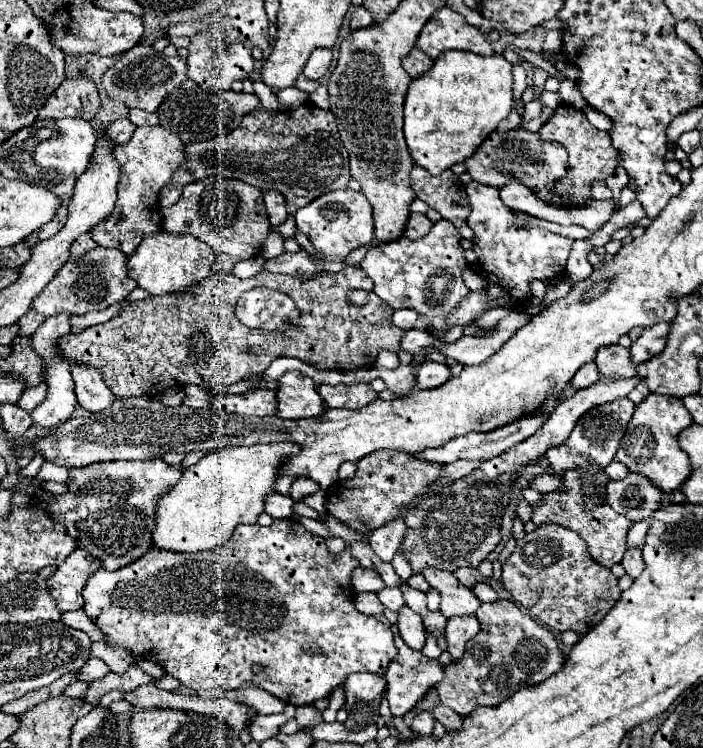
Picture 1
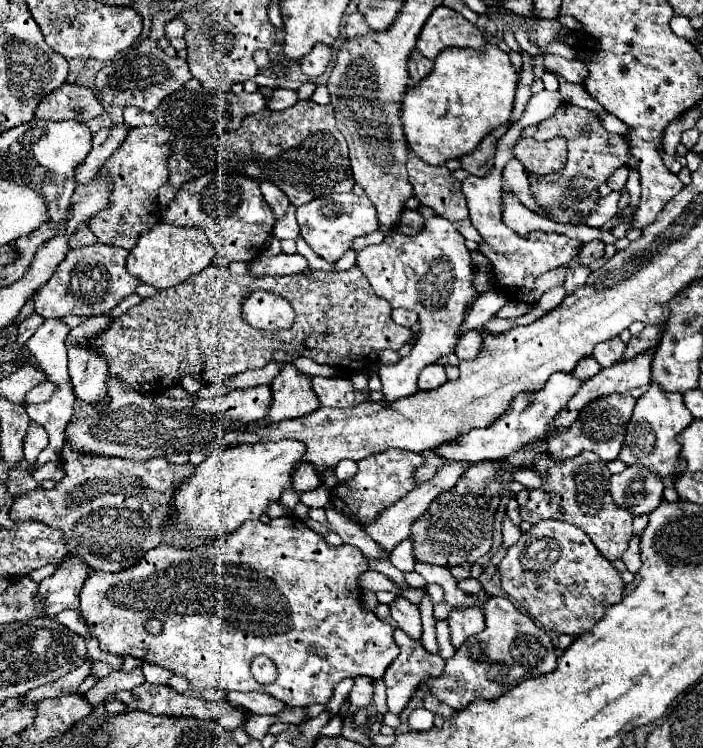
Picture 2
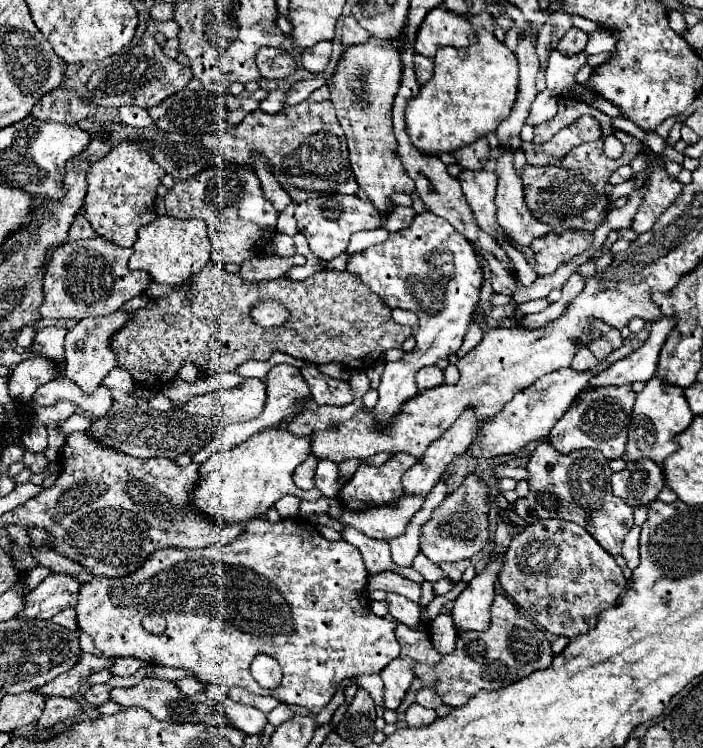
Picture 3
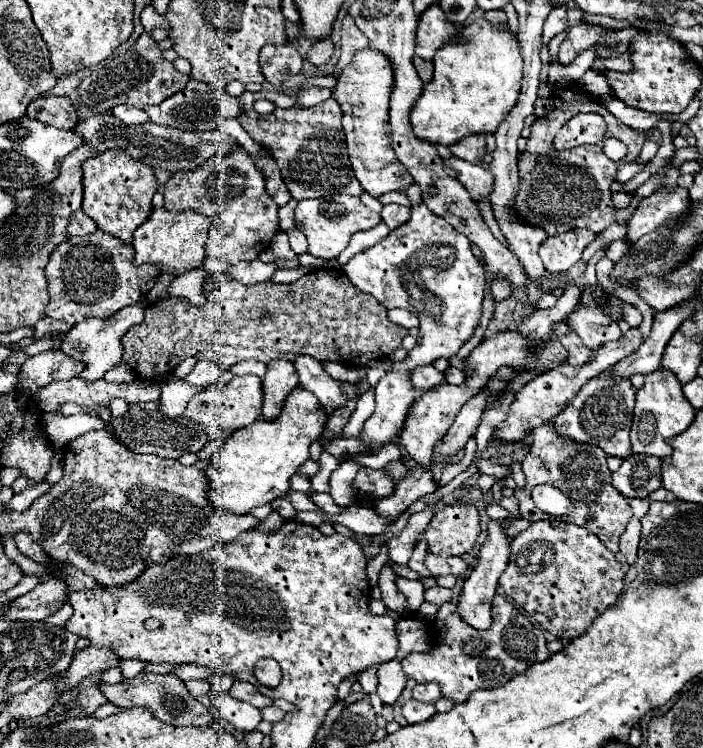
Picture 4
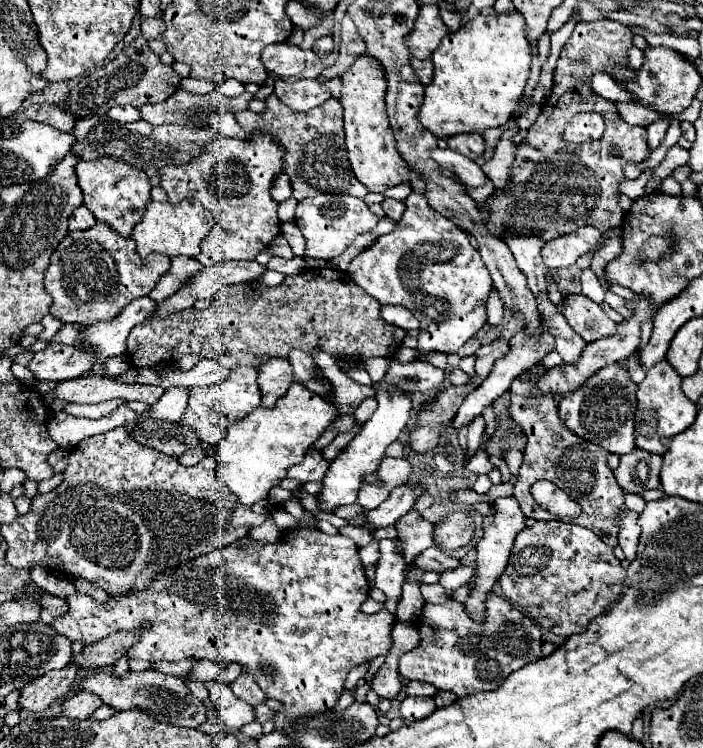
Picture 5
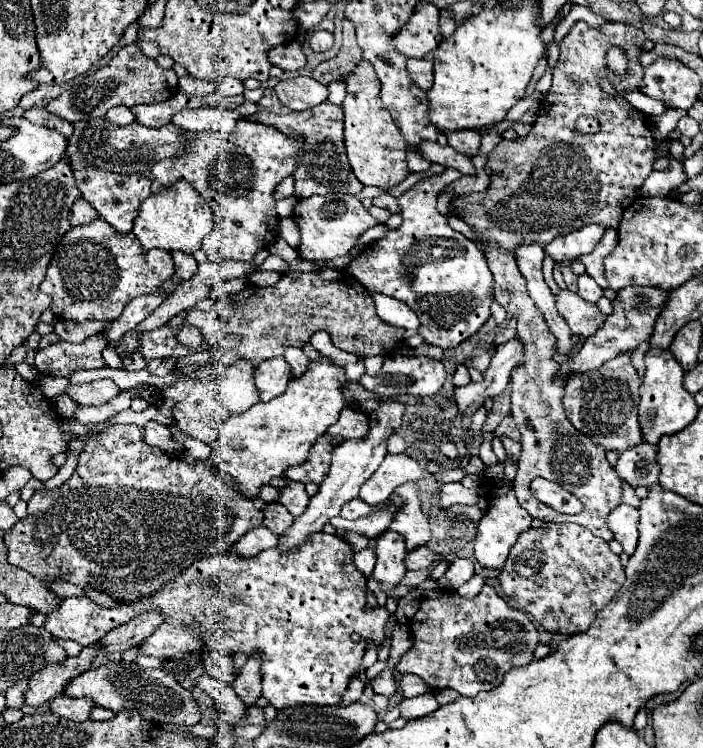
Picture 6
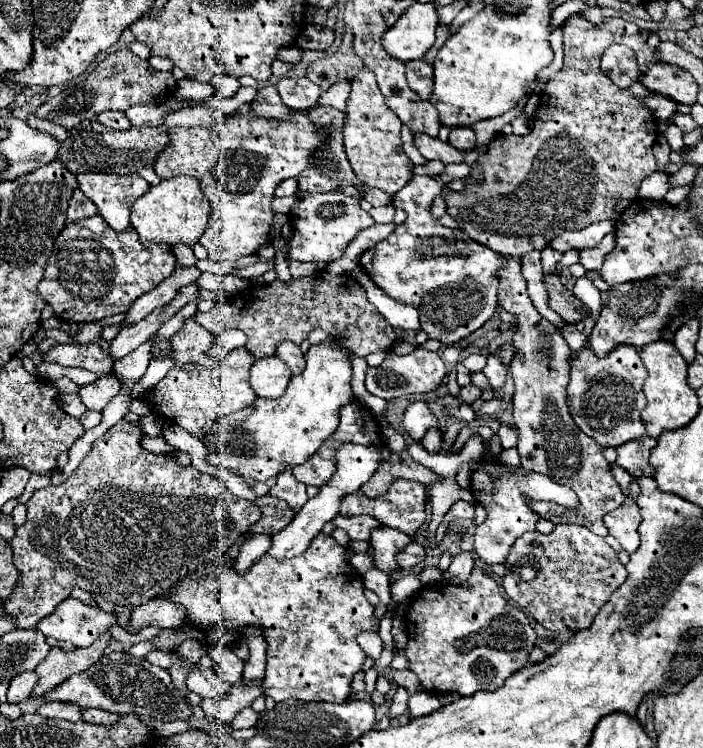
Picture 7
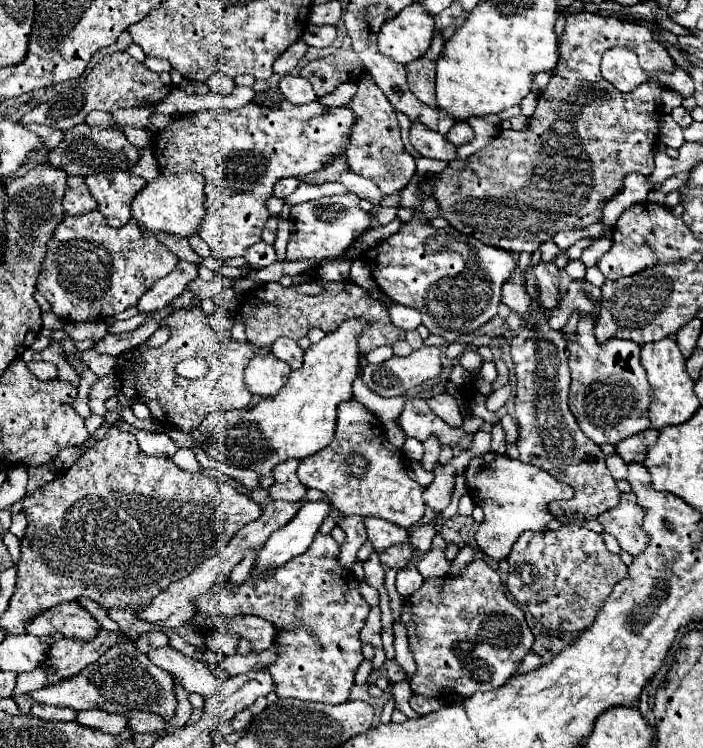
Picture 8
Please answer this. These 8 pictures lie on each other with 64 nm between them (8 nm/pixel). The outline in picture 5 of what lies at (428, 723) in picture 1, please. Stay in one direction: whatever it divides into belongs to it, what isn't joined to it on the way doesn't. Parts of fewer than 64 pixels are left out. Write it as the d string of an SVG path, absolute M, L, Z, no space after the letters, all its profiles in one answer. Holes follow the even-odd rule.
M406 698L402 704L400 704L400 714L406 722L416 722L416 720L422 720L426 716L430 716L432 712L436 710L436 704L432 698L424 700L424 698Z

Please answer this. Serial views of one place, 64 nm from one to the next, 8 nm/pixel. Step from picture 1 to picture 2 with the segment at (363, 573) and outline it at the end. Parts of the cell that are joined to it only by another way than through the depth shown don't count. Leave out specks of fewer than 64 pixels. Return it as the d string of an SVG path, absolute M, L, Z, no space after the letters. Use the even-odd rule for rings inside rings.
M366 570L360 580L358 580L360 588L362 590L370 590L374 593L379 591L388 591L388 592L398 592L400 594L400 588L394 586L386 576L380 574L380 572L372 572L372 570Z

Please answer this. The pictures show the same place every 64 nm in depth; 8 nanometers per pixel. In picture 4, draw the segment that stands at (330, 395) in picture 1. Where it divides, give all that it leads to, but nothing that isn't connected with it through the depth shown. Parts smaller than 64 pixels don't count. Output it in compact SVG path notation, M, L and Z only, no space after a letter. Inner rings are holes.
M296 356L294 366L302 386L310 390L324 408L334 410L334 408L346 406L348 398L342 390L342 384L330 378L318 360L312 360L312 356Z

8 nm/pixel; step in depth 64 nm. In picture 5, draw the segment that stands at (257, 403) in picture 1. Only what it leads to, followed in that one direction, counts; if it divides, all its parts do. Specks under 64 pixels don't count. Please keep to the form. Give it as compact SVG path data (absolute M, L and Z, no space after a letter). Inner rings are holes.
M240 366L228 374L226 380L208 388L190 388L188 406L180 418L184 426L190 426L204 444L216 446L226 434L228 426L240 418L246 418L260 406L260 388L258 388L258 372L250 366Z

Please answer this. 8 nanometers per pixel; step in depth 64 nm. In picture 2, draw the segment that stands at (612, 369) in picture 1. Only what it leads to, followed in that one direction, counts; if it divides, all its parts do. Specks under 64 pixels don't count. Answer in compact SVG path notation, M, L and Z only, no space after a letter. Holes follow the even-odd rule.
M616 336L604 344L598 344L594 348L594 358L596 362L602 366L602 368L610 368L614 364L620 364L624 362L624 350L626 346L622 344L622 340Z

